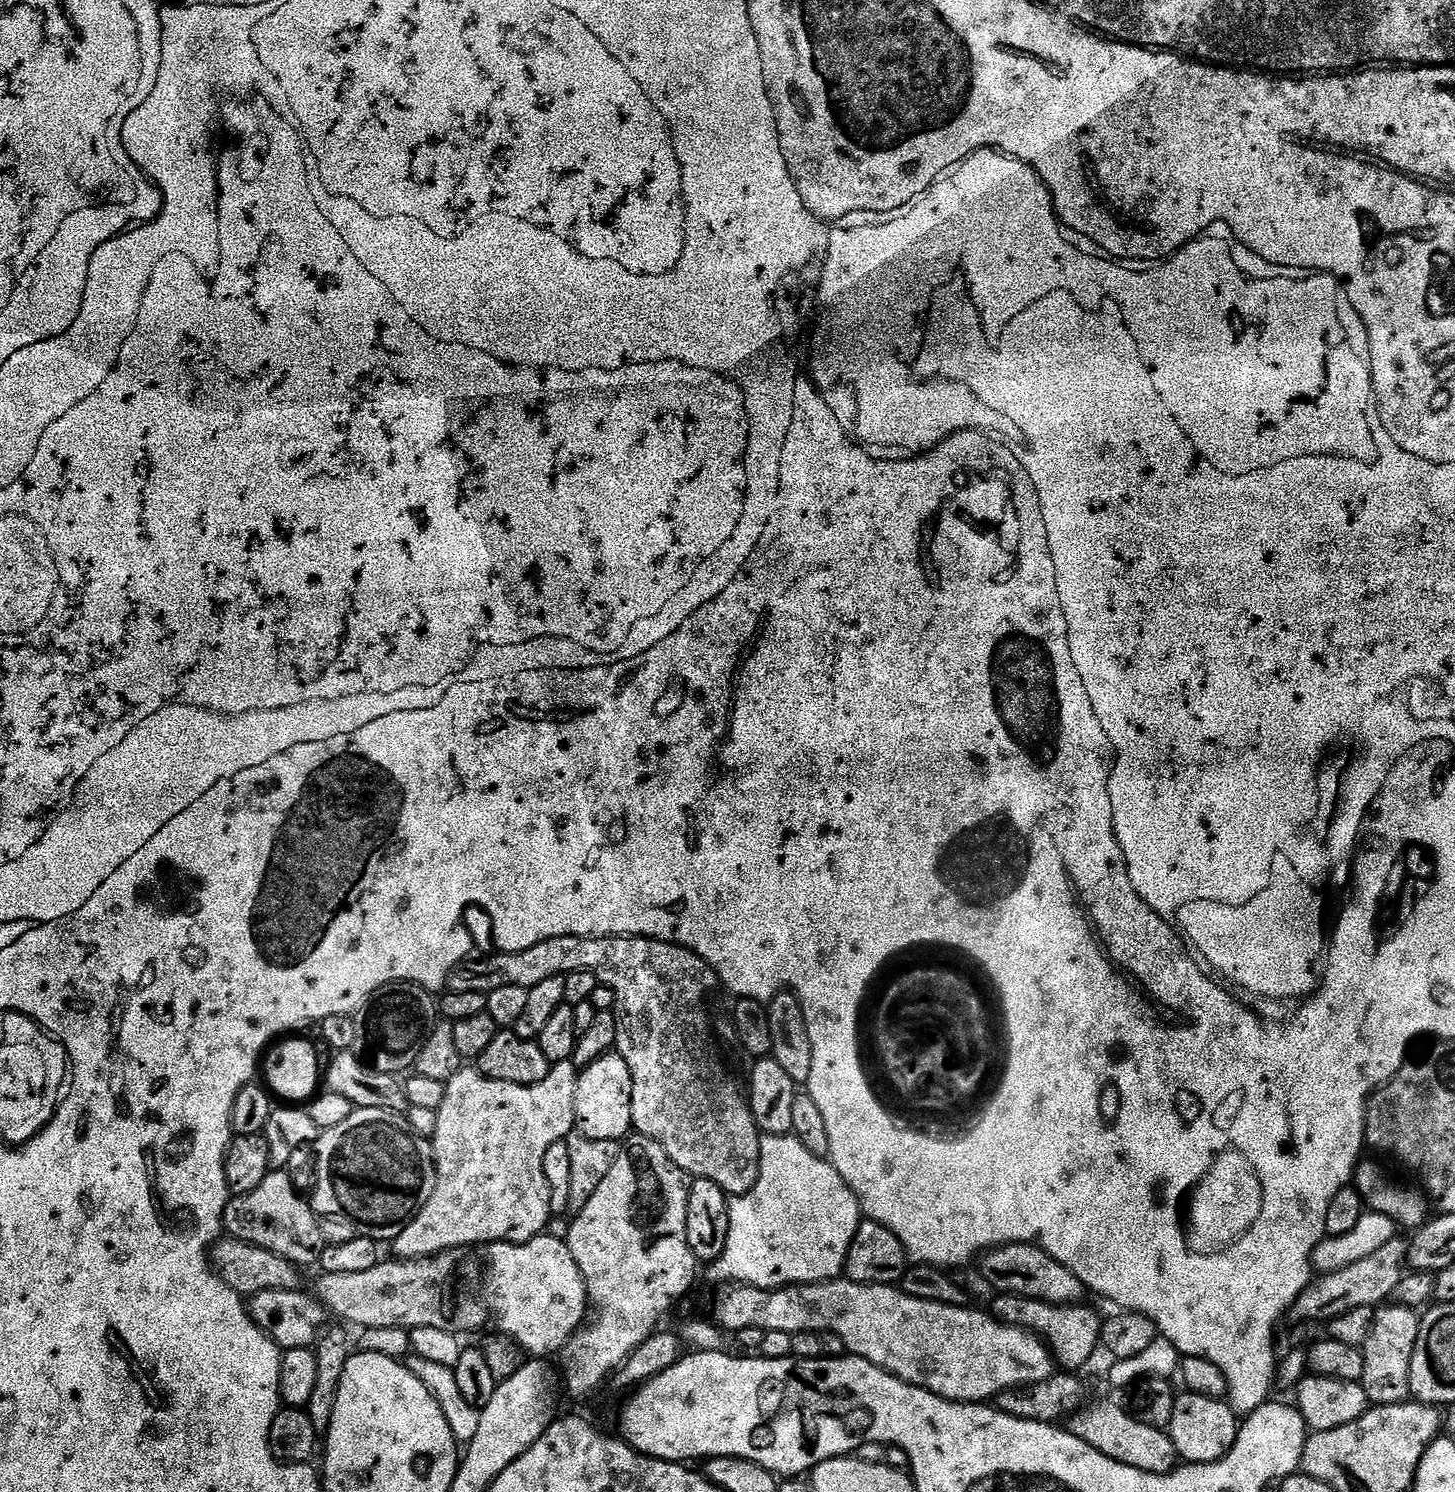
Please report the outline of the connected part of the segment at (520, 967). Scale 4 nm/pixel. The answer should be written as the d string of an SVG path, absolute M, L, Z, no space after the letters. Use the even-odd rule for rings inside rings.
M559 936L558 938L550 938L549 940L543 940L538 942L538 946L530 946L530 950L522 950L521 952L502 952L497 951L496 956L484 956L481 960L475 960L475 958L469 958L464 961L463 964L457 964L452 970L451 976L448 978L447 987L454 992L465 992L466 990L474 990L475 992L489 993L494 990L498 990L498 986L522 986L523 988L529 989L534 986L538 986L538 982L546 982L546 978L551 976L564 976L569 972L593 972L599 983L604 984L610 990L614 990L616 995L616 1007L614 1009L616 1014L616 1047L615 1051L620 1053L620 1057L626 1062L626 1066L630 1066L630 1074L632 1075L632 1127L635 1129L639 1135L650 1138L654 1142L658 1142L662 1146L662 1150L666 1150L666 1154L676 1163L681 1170L688 1173L689 1177L695 1178L697 1180L709 1180L710 1182L718 1182L718 1186L722 1186L722 1190L728 1193L729 1197L735 1198L738 1196L744 1196L750 1191L750 1189L758 1182L760 1177L760 1141L762 1139L762 1133L756 1124L756 1119L752 1113L751 1103L746 1099L745 1093L742 1091L740 1093L740 1088L736 1085L736 1080L734 1077L728 1073L728 1068L724 1065L724 1060L720 1057L720 1052L716 1049L716 1040L712 1037L712 1024L708 1021L708 995L712 992L712 987L717 987L718 977L715 972L713 972L711 966L708 965L706 961L698 954L694 954L688 948L680 948L676 944L664 944L660 940L646 940L643 938L629 938L626 936L609 936L607 938L585 938L583 936Z

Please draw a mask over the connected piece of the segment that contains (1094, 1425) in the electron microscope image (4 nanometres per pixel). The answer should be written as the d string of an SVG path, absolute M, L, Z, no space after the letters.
M1119 1403L1092 1404L1080 1409L1070 1420L1070 1431L1082 1442L1086 1442L1094 1450L1106 1454L1106 1458L1122 1462L1134 1470L1166 1474L1177 1467L1178 1457L1171 1436L1162 1428L1142 1426Z

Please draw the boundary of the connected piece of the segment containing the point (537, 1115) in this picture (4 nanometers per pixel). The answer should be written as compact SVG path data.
M563 1060L561 1064L551 1065L548 1077L537 1084L515 1084L514 1082L502 1082L501 1080L491 1080L489 1076L483 1076L479 1070L472 1066L461 1067L454 1078L446 1081L444 1086L444 1097L440 1107L436 1109L438 1126L430 1138L432 1146L432 1156L436 1159L436 1185L434 1194L430 1194L430 1202L422 1206L419 1214L413 1218L398 1234L394 1241L396 1247L395 1255L401 1260L423 1260L429 1256L439 1256L441 1252L450 1252L453 1250L468 1250L471 1244L481 1244L487 1246L497 1242L509 1239L514 1233L522 1234L523 1241L530 1240L535 1236L541 1235L547 1229L549 1220L553 1219L550 1210L550 1186L546 1182L546 1174L542 1170L542 1162L546 1158L546 1150L550 1146L561 1143L565 1138L573 1135L577 1127L576 1111L574 1110L574 1094L576 1093L576 1077L578 1069L571 1060Z

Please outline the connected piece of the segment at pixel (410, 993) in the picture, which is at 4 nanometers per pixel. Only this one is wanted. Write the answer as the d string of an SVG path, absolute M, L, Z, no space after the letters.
M403 982L387 984L385 988L380 988L372 995L366 1008L367 1012L366 1040L368 1036L369 1056L367 1059L371 1067L377 1072L407 1073L415 1065L422 1046L426 1046L426 1038L430 1038L430 1034L436 1029L437 997L417 984Z

